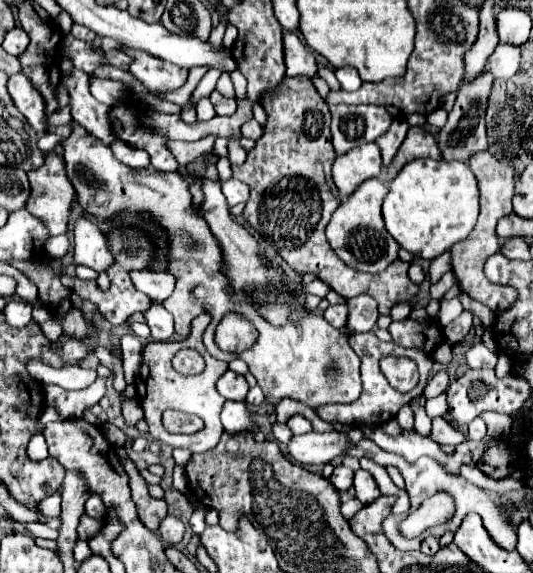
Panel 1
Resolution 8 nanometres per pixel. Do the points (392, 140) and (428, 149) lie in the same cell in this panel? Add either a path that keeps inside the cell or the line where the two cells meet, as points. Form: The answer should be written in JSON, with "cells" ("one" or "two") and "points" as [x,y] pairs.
{"cells":"two","points":[[383,170],[392,163],[411,127]]}

